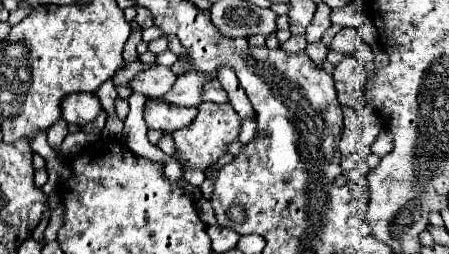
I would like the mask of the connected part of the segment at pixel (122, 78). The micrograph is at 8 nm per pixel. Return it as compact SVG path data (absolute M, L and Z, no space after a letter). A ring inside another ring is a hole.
M135 60L135 62L127 64L121 72L117 72L111 80L113 80L115 86L125 86L125 88L129 88L133 76L137 76L137 72L141 72L141 70L145 70L145 68L149 68L149 64L145 64L145 62L137 62L137 60Z

